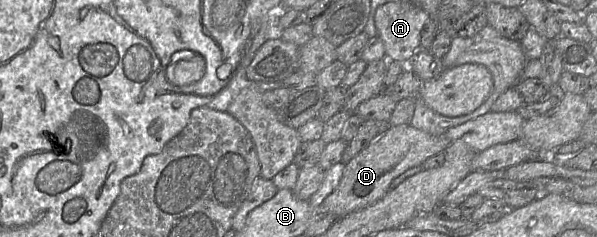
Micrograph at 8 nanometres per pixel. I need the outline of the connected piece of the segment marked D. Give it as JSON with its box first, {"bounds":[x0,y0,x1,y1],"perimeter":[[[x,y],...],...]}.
{"bounds":[315,124,450,219],"perimeter":[[[411,124],[391,126],[345,165],[338,187],[315,212],[330,213],[339,219],[373,205],[386,195],[395,178],[412,167],[422,165],[428,158],[445,152],[450,143],[445,135],[435,136]]]}

